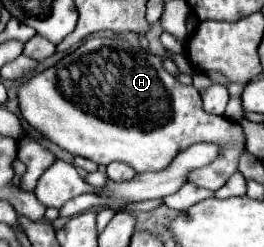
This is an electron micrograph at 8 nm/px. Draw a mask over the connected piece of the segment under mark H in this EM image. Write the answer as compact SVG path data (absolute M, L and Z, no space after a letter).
M92 37L84 41L74 53L66 55L62 59L62 75L60 75L60 63L56 67L46 69L44 73L36 73L30 77L28 83L24 83L18 91L18 103L22 117L44 137L48 137L52 143L60 145L62 149L86 157L98 165L108 165L112 161L122 161L130 165L136 173L158 173L168 169L172 159L188 149L194 143L216 143L220 147L218 157L208 163L206 167L200 167L188 174L187 181L218 191L232 173L238 171L240 155L246 149L246 135L242 127L226 117L210 115L202 109L202 99L198 95L196 87L186 87L178 83L164 67L162 59L156 55L146 55L138 47L132 47L124 39L102 39Z

